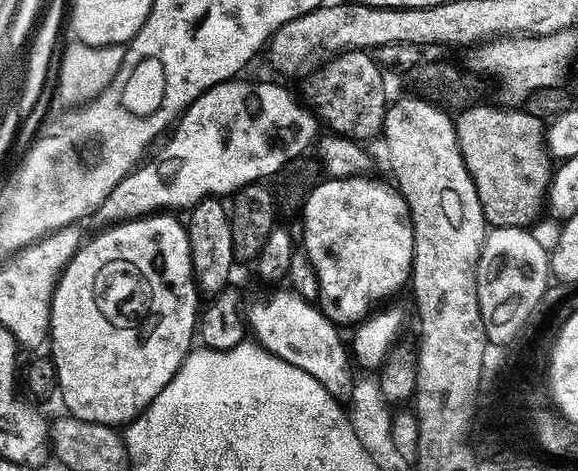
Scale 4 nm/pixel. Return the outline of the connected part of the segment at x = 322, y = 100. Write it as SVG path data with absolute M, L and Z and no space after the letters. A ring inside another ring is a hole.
M352 50L337 55L322 70L321 83L314 100L318 104L319 117L333 129L335 135L354 141L368 142L382 133L386 119L386 84L383 69L377 59L367 51Z

